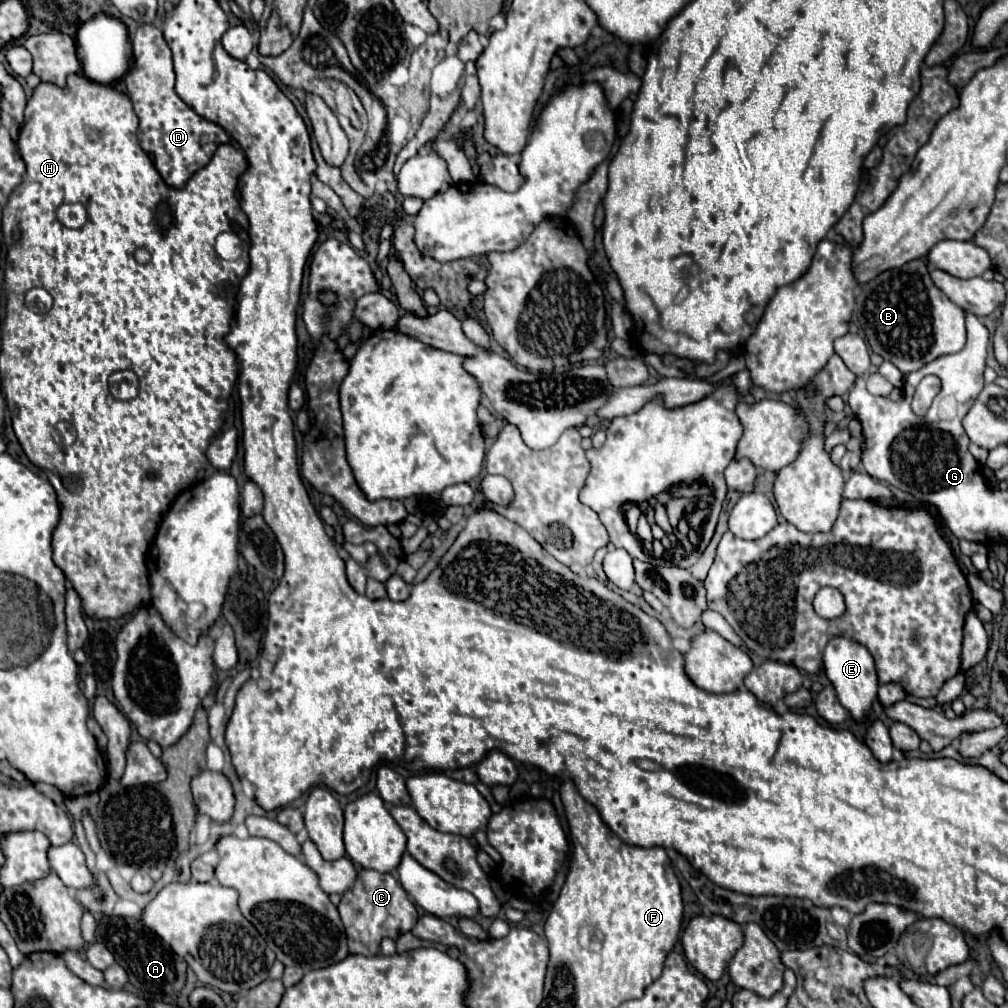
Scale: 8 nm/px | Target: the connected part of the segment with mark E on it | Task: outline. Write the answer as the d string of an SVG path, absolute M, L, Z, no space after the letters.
M832 637L824 651L824 673L834 685L838 693L838 701L850 711L850 715L854 719L866 717L878 691L878 675L876 675L874 659L872 655L868 655L868 649L862 643L856 643L854 639Z

